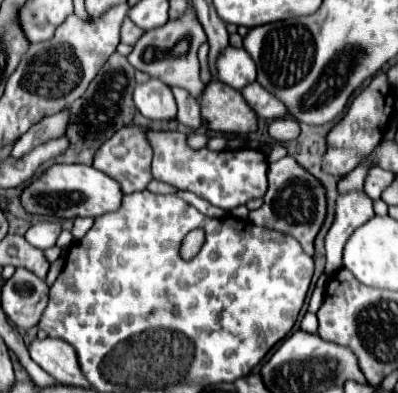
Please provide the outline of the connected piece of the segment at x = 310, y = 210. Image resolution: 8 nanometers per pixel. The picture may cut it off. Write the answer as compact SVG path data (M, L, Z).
M291 155L269 165L269 189L263 205L249 213L249 221L267 229L281 231L295 237L307 255L313 255L313 241L323 227L327 215L327 191L317 177L305 171Z

